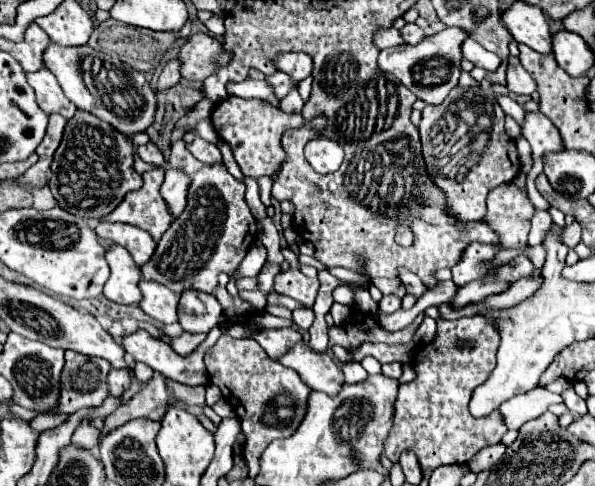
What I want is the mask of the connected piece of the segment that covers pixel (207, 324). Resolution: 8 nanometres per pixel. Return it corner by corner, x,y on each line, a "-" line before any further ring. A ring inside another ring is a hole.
188,288
180,294
178,302
178,322
186,332
204,332
218,326
222,318
222,306
214,294
206,294

